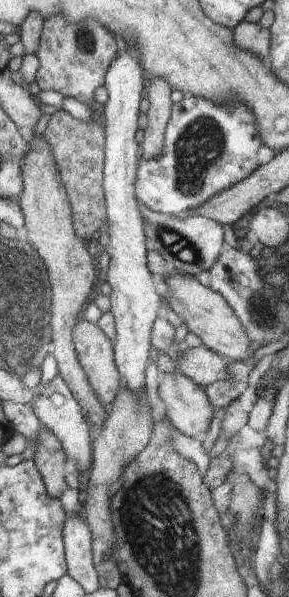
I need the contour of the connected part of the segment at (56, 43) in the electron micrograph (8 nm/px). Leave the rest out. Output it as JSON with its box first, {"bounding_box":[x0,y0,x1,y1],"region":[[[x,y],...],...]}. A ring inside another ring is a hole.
{"bounding_box":[35,16,118,107],"region":[[[49,16],[44,20],[35,58],[39,60],[35,81],[41,91],[57,92],[62,98],[74,98],[95,107],[95,90],[106,84],[106,73],[118,52],[117,38],[107,32],[99,20],[85,18],[77,24],[69,24],[63,16]]]}

